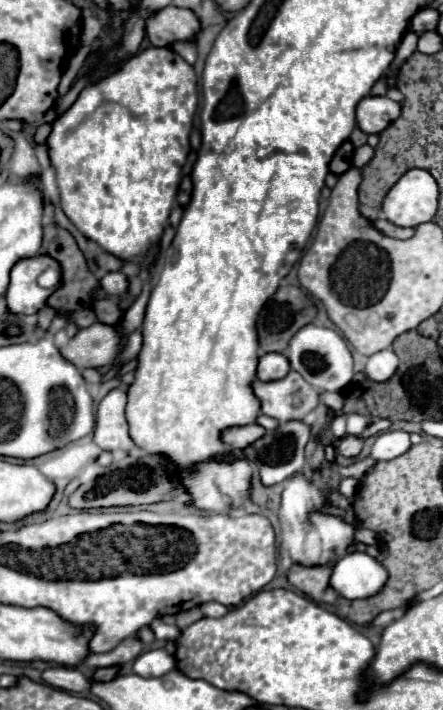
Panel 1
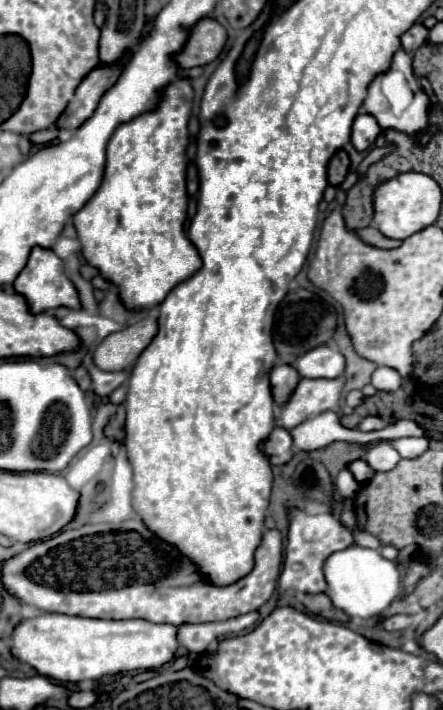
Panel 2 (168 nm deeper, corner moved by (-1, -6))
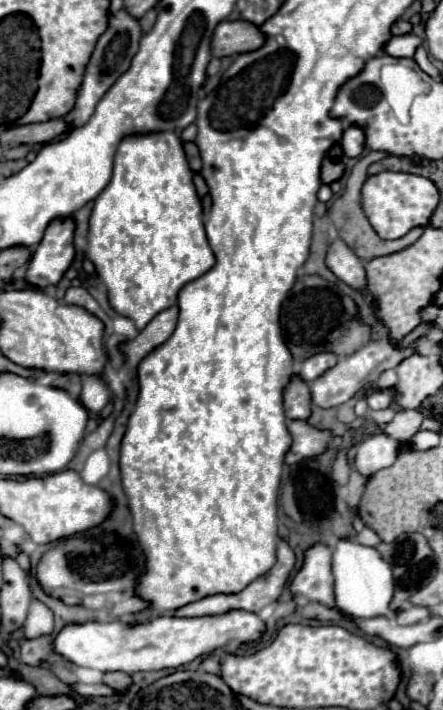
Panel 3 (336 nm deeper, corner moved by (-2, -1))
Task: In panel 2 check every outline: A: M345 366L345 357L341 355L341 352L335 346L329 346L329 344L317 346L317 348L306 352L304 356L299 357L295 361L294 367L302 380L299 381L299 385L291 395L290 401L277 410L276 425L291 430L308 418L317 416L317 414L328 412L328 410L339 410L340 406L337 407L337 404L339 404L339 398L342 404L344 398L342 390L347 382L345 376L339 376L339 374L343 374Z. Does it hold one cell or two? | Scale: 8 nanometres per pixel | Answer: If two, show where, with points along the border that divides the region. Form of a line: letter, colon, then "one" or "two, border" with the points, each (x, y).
A: two, border (338, 376), (320, 377), (302, 378)

